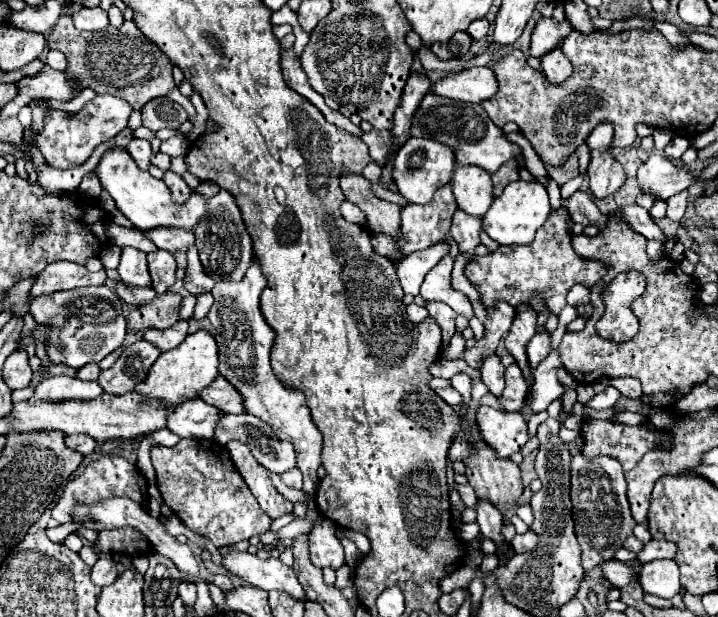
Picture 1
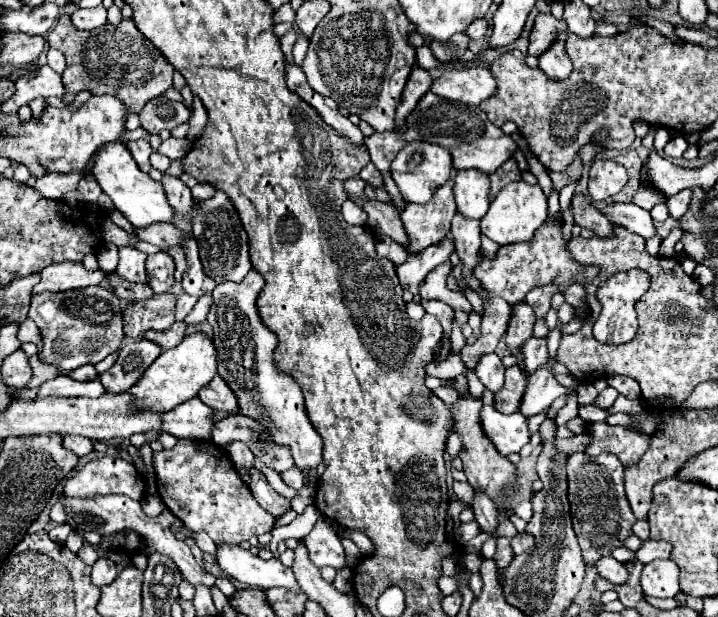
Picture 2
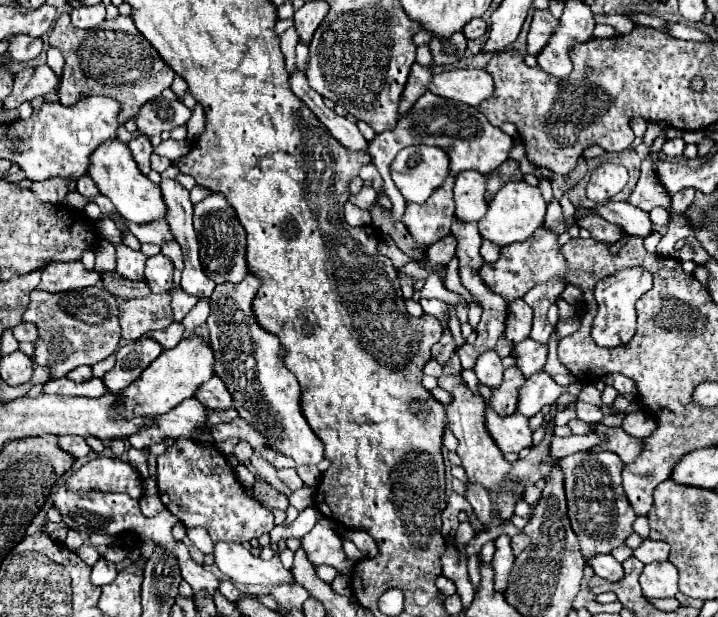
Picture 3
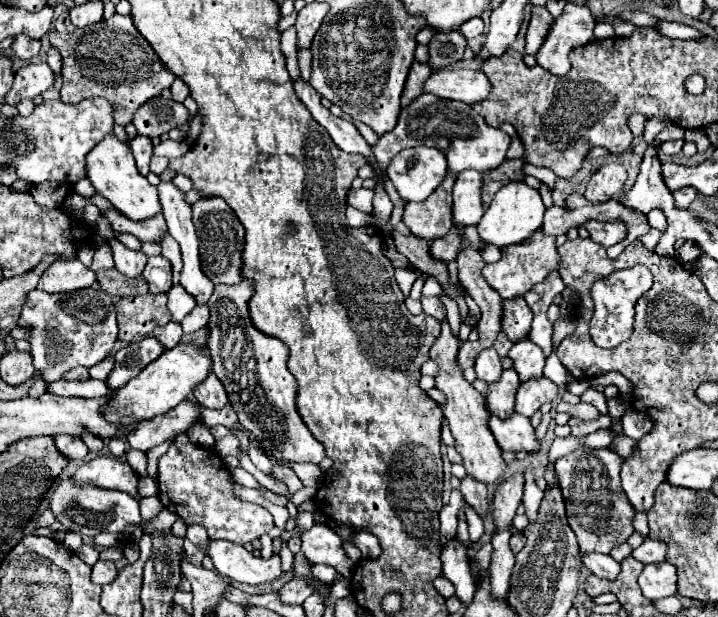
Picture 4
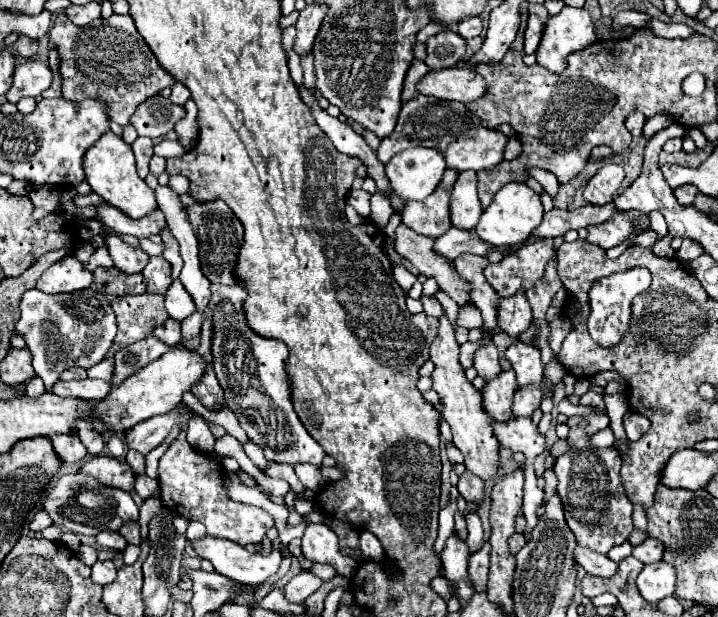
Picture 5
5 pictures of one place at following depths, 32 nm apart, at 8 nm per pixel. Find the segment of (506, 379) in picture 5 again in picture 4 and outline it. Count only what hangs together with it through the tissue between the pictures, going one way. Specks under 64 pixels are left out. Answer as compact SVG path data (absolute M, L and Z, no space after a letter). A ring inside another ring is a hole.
M514 368L504 370L500 380L496 384L488 386L488 394L486 394L488 412L492 412L494 416L500 416L500 420L512 416L514 396L516 396L518 386L520 386L520 380L518 380L516 370Z

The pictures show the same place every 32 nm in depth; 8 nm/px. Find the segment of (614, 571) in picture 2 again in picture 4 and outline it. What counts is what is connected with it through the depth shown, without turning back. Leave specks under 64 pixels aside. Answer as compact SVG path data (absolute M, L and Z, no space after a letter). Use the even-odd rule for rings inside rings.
M580 550L580 560L582 560L584 568L588 568L590 574L594 574L598 578L614 580L620 574L620 564L608 554L594 554L594 552Z

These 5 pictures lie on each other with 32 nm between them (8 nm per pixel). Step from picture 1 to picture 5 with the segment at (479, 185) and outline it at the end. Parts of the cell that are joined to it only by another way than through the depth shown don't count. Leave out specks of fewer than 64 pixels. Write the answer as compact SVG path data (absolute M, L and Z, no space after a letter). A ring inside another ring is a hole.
M466 170L458 174L450 200L450 220L454 228L474 230L480 220L482 208L476 190L476 172Z

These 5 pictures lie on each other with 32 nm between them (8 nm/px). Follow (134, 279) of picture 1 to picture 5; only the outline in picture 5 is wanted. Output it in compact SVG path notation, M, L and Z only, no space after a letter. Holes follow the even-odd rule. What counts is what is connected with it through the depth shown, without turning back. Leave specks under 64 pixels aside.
M110 234L106 238L106 248L114 260L114 266L126 274L142 272L142 268L148 264L148 254L140 246L126 244L118 234Z

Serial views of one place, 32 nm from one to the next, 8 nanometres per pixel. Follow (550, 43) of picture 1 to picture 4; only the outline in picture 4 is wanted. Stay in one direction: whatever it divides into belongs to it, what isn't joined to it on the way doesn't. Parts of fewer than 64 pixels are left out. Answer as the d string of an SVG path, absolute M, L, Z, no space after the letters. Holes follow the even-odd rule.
M532 6L532 18L526 32L526 54L534 54L542 46L552 20L554 18L544 6Z

